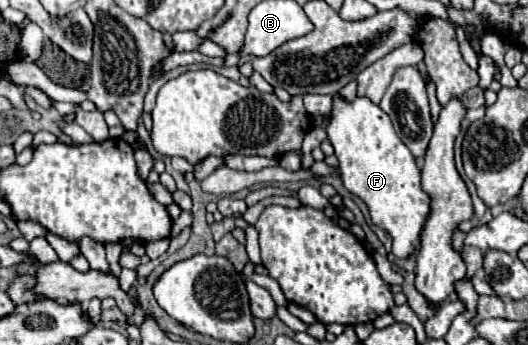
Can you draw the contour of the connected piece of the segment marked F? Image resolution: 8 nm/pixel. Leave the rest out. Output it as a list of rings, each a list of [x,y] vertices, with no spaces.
[[[334,94],[332,100],[334,104],[326,134],[340,162],[340,178],[346,190],[364,200],[372,222],[392,236],[392,252],[398,258],[406,258],[416,250],[430,208],[430,198],[420,188],[416,160],[396,136],[388,114],[370,98],[356,96],[350,102],[344,96]]]

